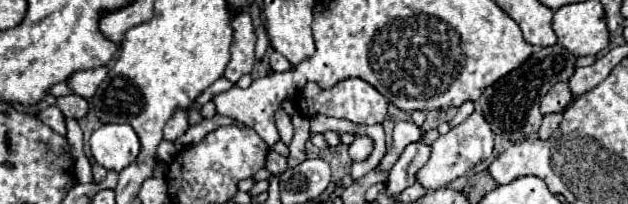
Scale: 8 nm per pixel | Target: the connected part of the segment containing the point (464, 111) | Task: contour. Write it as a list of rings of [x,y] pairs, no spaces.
[[[464,102],[464,104],[458,108],[458,114],[450,120],[450,128],[454,128],[456,124],[462,124],[472,112],[474,112],[474,102]]]

